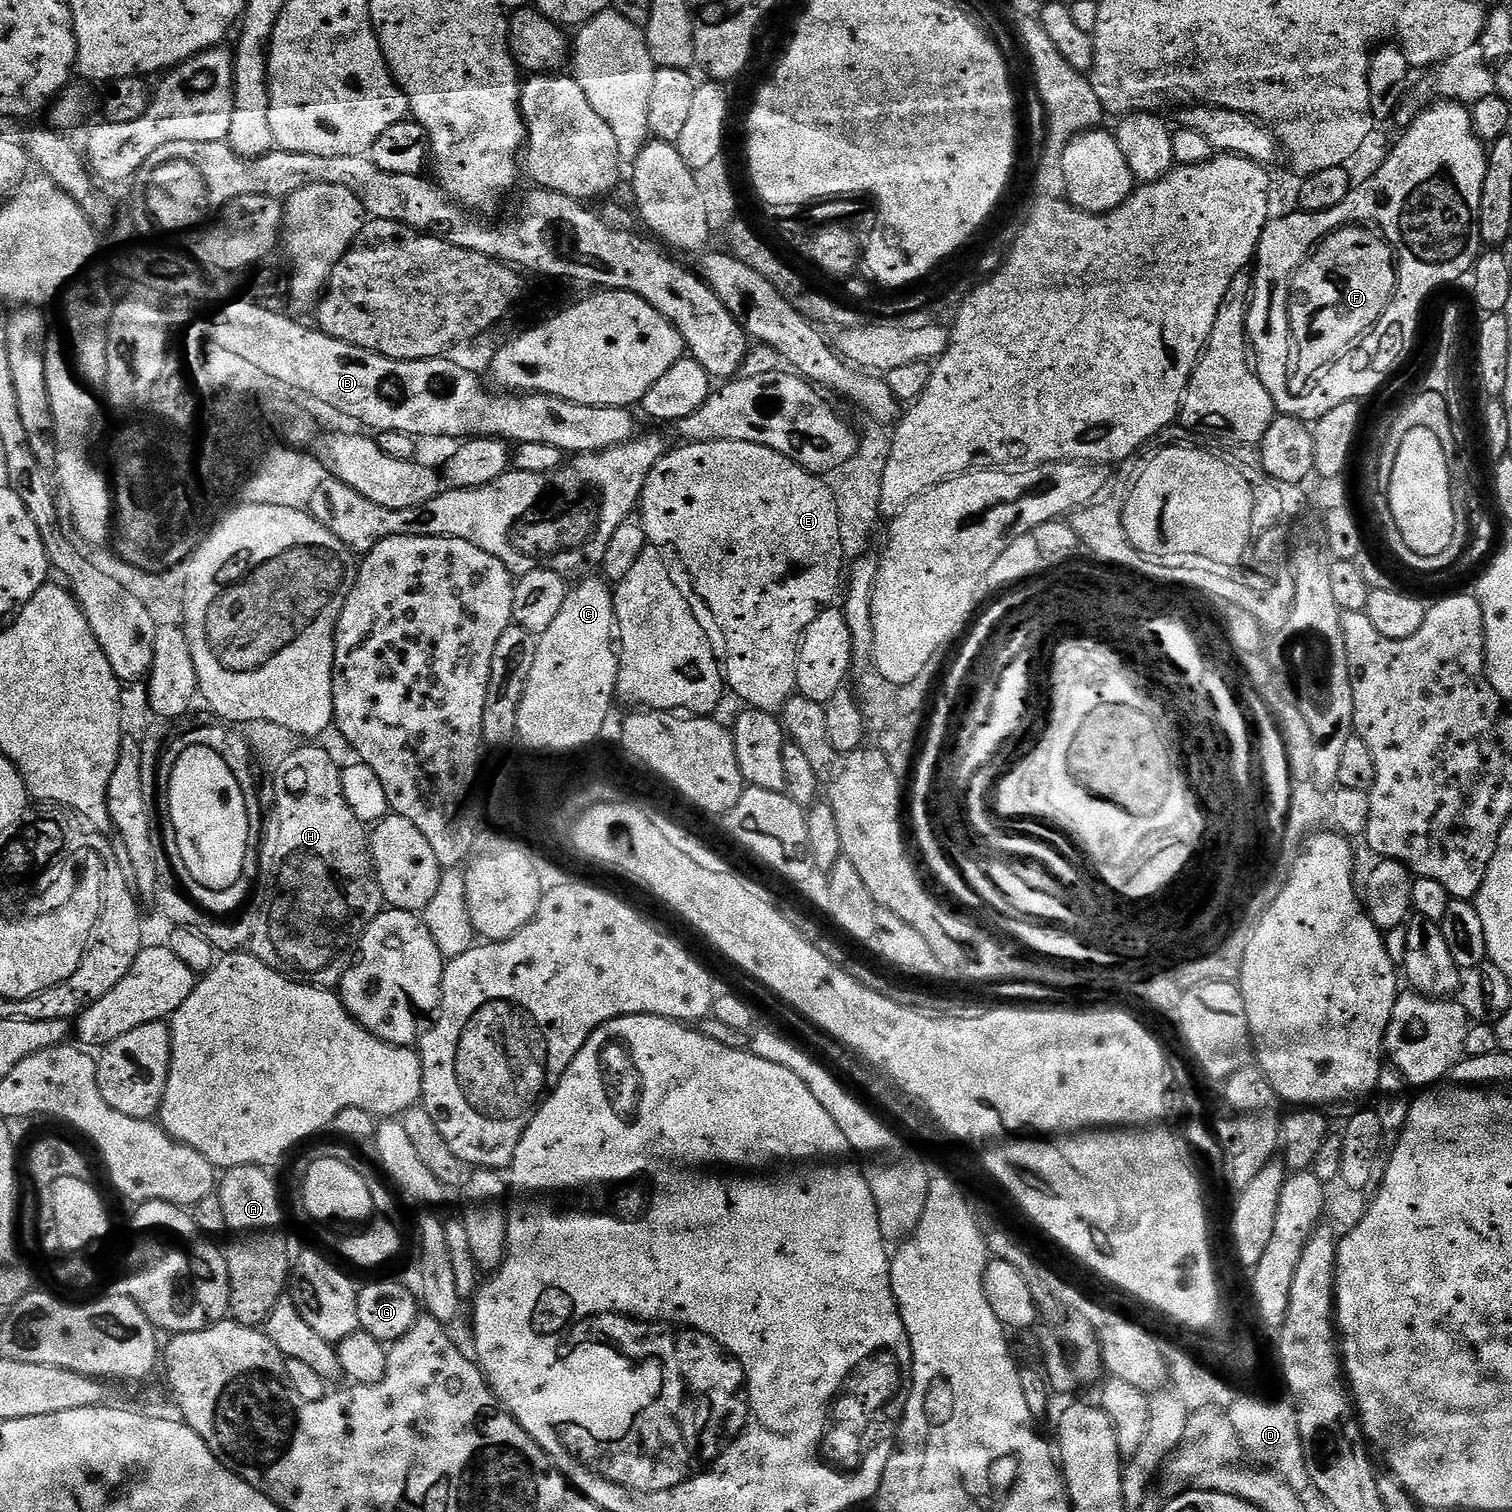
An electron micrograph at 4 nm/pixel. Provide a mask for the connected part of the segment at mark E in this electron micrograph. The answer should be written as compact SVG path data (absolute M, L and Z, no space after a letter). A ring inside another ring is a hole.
M711 440L701 444L685 443L684 448L665 451L664 457L650 470L650 478L646 478L644 492L638 505L639 519L644 522L649 545L661 550L674 548L680 560L692 578L692 588L708 603L708 612L716 619L720 632L724 635L724 648L728 651L728 660L723 661L722 671L732 692L741 700L741 705L757 708L763 712L779 713L786 702L796 692L796 659L800 649L800 640L804 631L818 618L820 609L833 603L836 591L842 588L842 573L846 568L846 557L840 545L840 526L838 506L829 485L815 472L807 472L790 458L770 450L766 446L758 446L754 442L730 442L729 440Z

